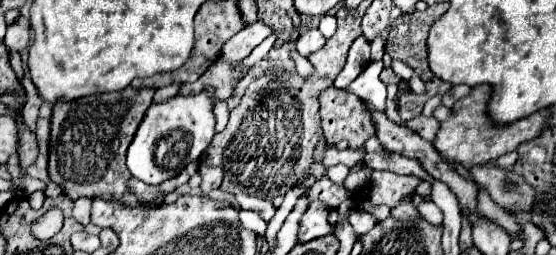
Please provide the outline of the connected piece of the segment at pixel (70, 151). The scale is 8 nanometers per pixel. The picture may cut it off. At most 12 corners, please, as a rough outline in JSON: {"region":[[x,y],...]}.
{"region":[[155,88],[53,106],[49,178],[141,204],[125,152]]}

